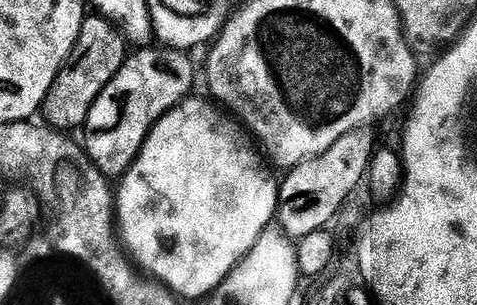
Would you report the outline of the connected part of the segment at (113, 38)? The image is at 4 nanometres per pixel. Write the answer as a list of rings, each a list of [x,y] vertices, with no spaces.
[[[86,16],[79,31],[79,39],[73,48],[73,54],[66,59],[65,66],[59,71],[51,91],[47,91],[45,102],[41,105],[40,112],[43,117],[45,113],[46,126],[50,130],[80,130],[91,115],[91,107],[95,99],[103,95],[107,83],[111,83],[111,79],[115,79],[117,72],[125,66],[127,41],[122,30],[105,17],[94,16]]]

